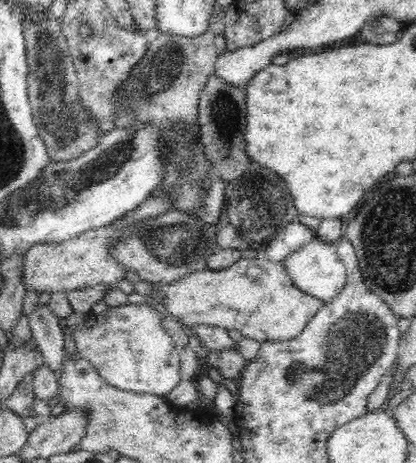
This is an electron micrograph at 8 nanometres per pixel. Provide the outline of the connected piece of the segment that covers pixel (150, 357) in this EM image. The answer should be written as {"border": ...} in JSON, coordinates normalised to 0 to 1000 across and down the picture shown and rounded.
{"border":[[[356,650],[341,657],[260,661],[240,678],[216,672],[207,678],[204,691],[180,704],[180,758],[231,795],[233,810],[260,832],[298,844],[397,857],[433,827],[433,775],[413,728],[389,704],[389,689],[392,674],[385,665],[370,654],[358,657]]]}

